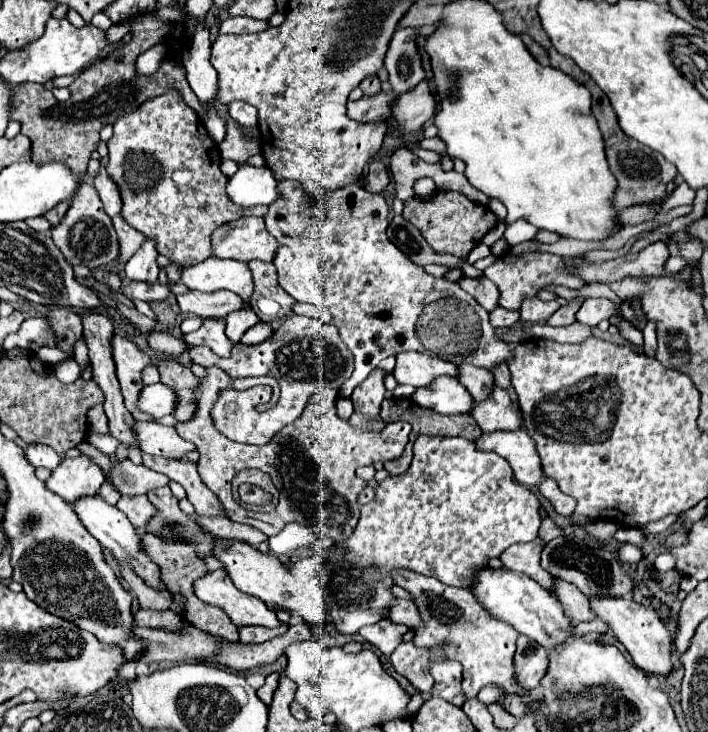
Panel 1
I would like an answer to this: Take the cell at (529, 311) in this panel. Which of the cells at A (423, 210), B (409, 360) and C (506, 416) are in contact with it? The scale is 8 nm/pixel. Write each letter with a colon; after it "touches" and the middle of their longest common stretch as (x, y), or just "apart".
A: apart
B: apart
C: apart

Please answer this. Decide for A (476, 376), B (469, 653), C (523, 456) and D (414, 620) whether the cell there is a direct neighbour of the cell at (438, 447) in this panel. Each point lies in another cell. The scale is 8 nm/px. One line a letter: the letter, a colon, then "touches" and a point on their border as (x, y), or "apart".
A: apart
B: touches (428, 576)
C: touches (503, 459)
D: touches (390, 607)

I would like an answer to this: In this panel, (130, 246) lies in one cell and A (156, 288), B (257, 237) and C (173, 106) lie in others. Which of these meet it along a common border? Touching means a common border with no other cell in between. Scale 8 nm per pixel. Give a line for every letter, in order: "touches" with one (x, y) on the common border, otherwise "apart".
A: apart
B: apart
C: touches (132, 225)

